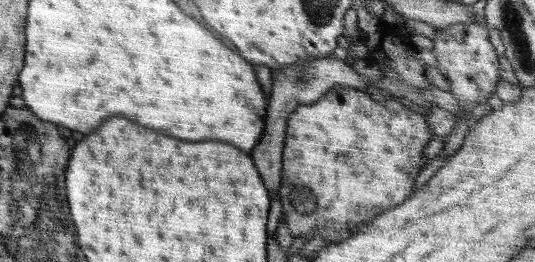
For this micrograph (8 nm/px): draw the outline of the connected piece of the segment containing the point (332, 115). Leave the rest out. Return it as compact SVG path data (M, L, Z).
M334 85L316 102L298 106L287 118L279 178L280 202L290 234L298 238L314 230L314 238L328 238L328 244L348 240L348 236L356 234L366 220L374 219L382 209L402 204L411 195L420 170L433 170L424 167L422 153L427 142L434 138L425 116L409 110L396 98L392 104L375 102L360 88Z

